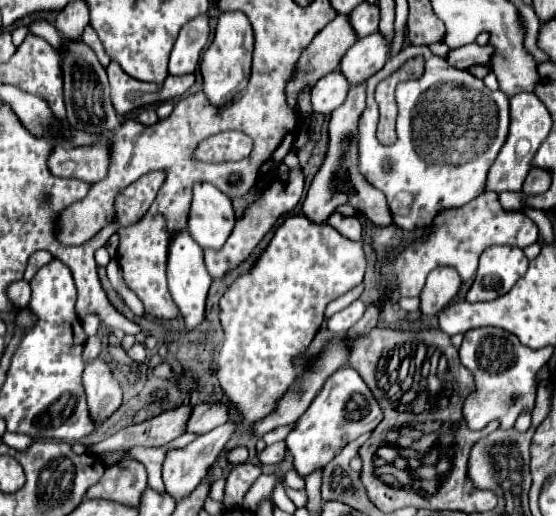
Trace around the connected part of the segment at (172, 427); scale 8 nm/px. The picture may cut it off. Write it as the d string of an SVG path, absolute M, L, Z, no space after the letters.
M179 406L177 410L161 412L159 416L145 420L141 424L121 428L103 442L93 444L89 454L101 456L105 452L129 450L133 446L165 446L183 434L183 426L187 422L189 412L191 412L189 406Z

